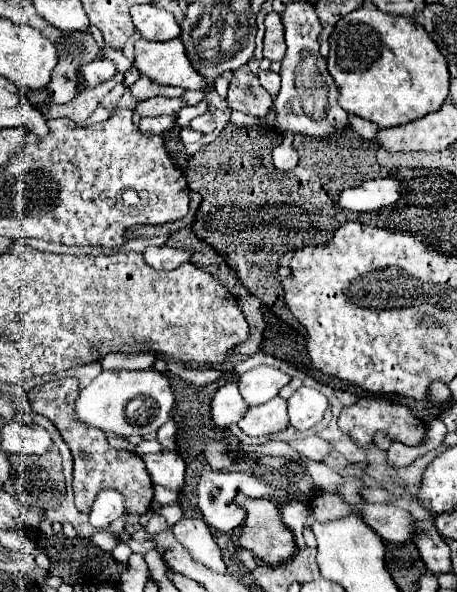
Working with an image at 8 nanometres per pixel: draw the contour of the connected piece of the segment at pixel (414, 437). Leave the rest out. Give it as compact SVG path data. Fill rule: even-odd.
M363 396L359 398L355 404L343 408L341 416L339 416L339 428L349 434L349 438L361 448L361 444L371 444L373 436L378 432L383 432L395 442L402 442L409 446L418 445L426 438L427 426L420 421L413 413L404 405L381 400L375 396Z

